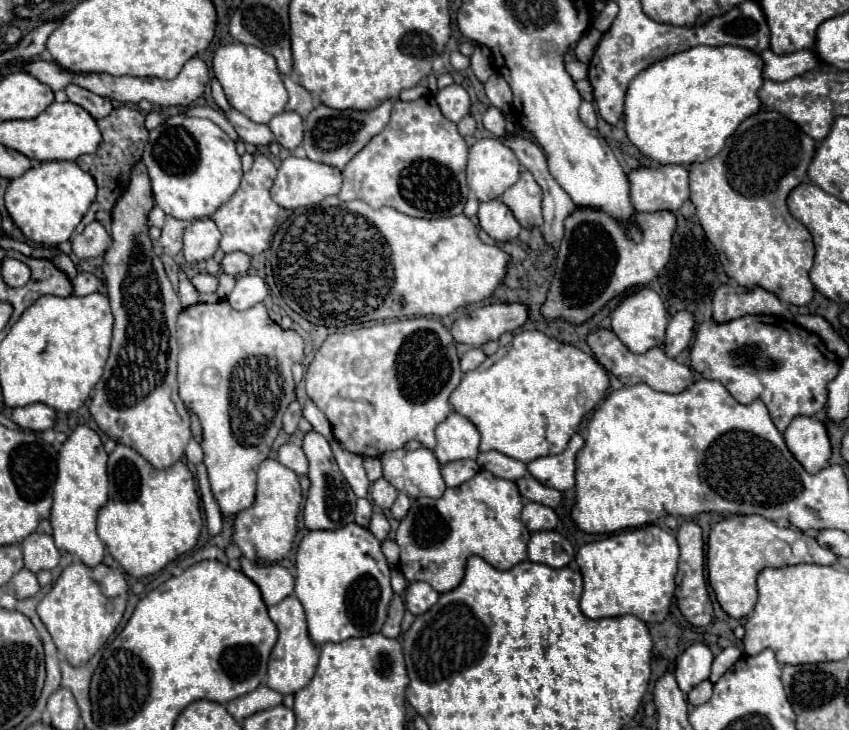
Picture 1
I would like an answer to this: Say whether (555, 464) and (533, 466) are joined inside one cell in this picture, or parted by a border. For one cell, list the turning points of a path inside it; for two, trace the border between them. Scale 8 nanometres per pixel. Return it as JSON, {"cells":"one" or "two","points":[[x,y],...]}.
{"cells":"one","points":[[544,466]]}

